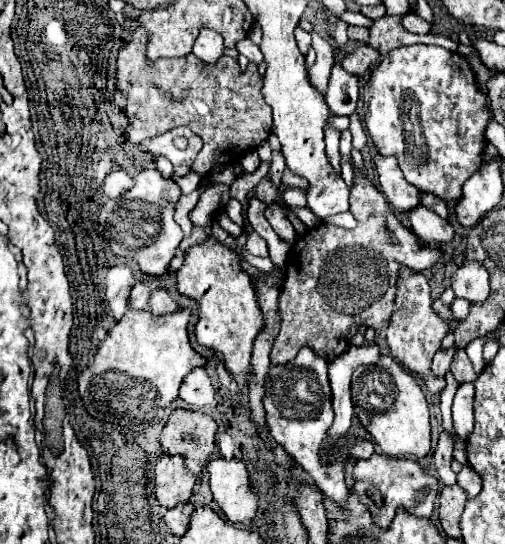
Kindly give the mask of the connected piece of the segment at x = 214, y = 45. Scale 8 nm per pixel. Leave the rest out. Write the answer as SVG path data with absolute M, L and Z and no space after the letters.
M202 28L196 42L194 42L194 50L192 54L196 58L200 58L206 64L214 64L222 54L224 54L224 40L218 32Z

